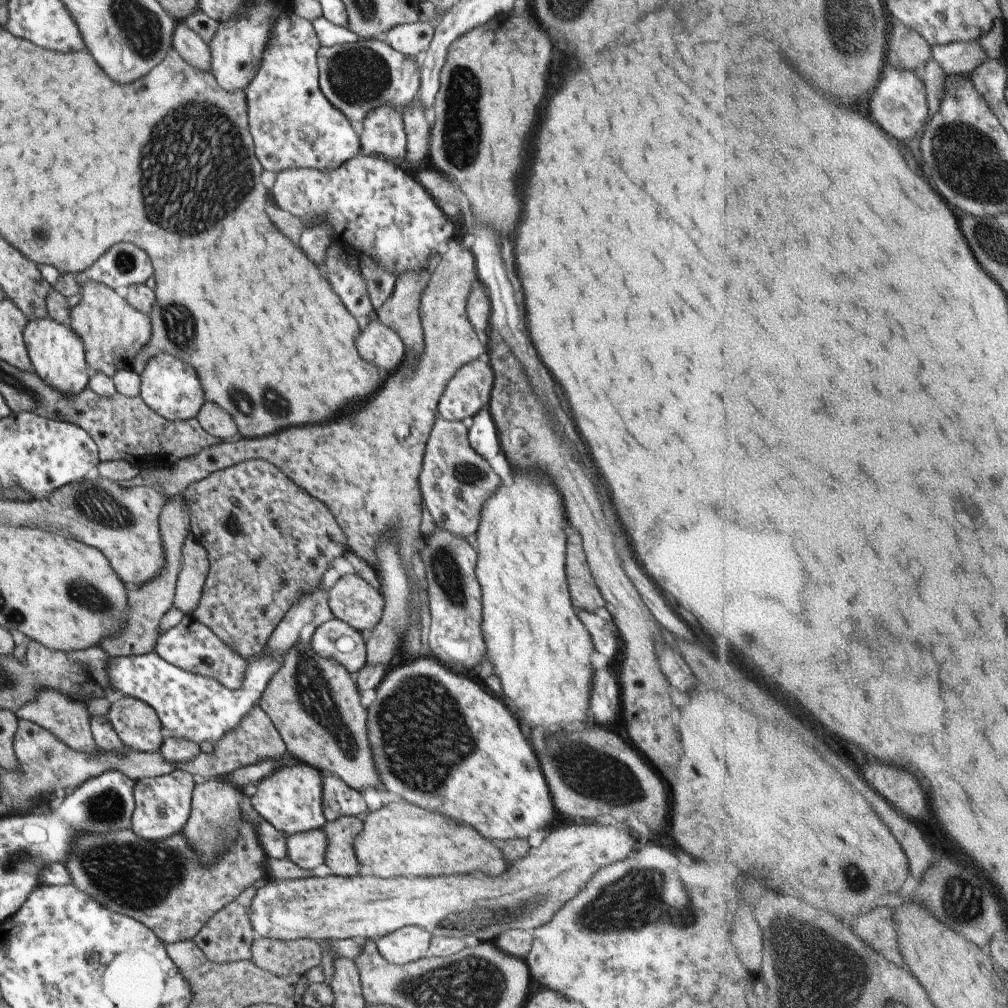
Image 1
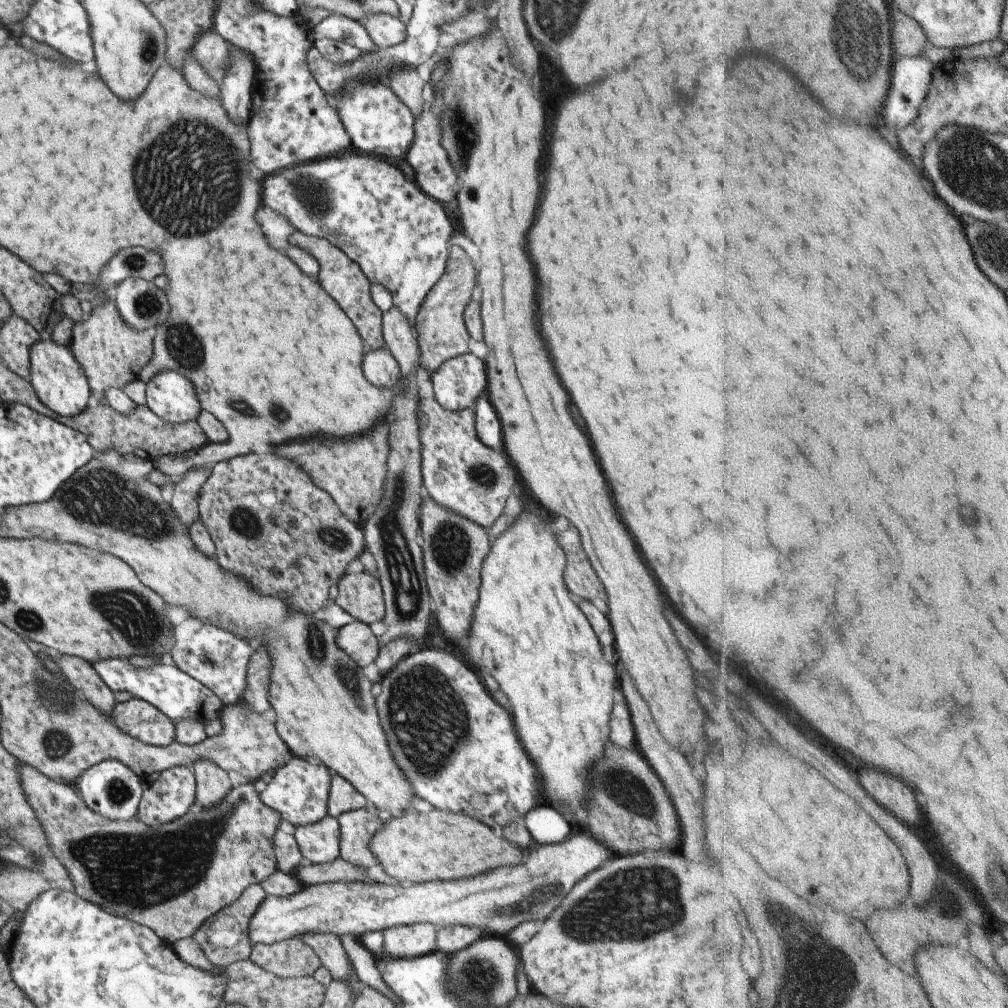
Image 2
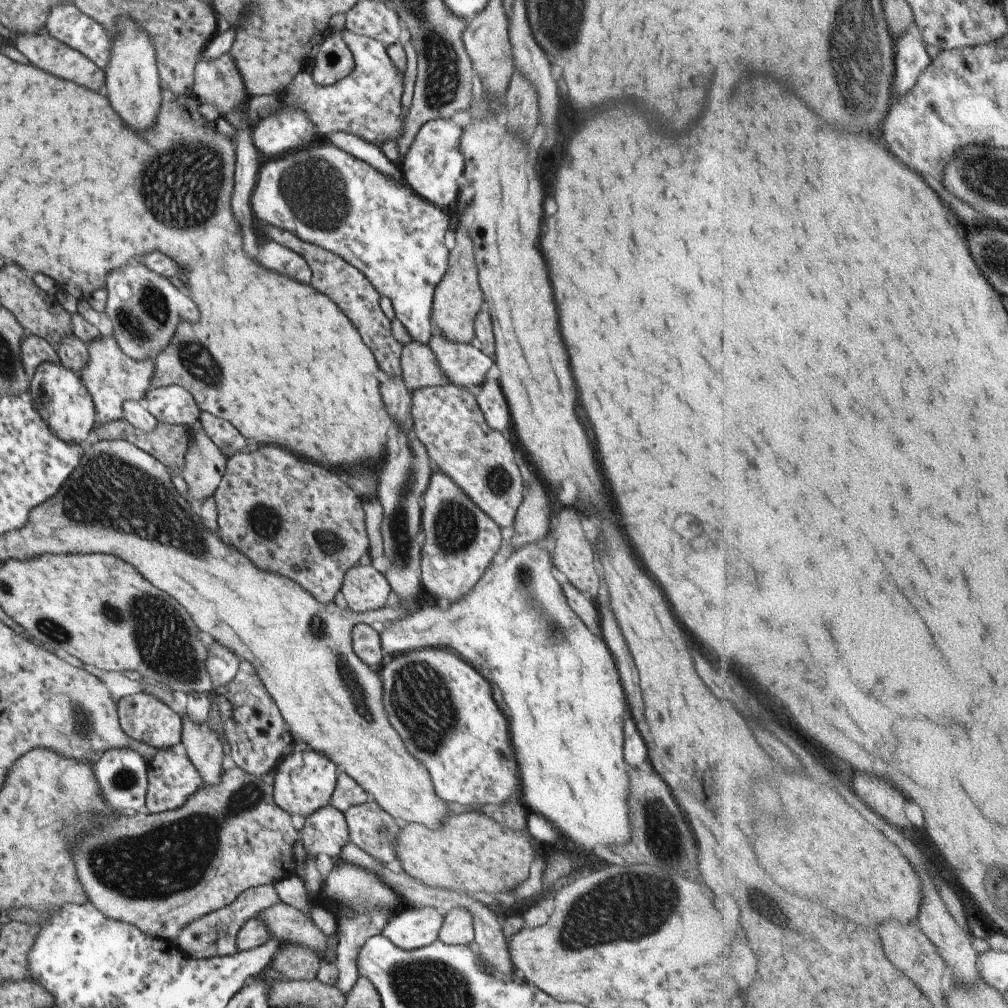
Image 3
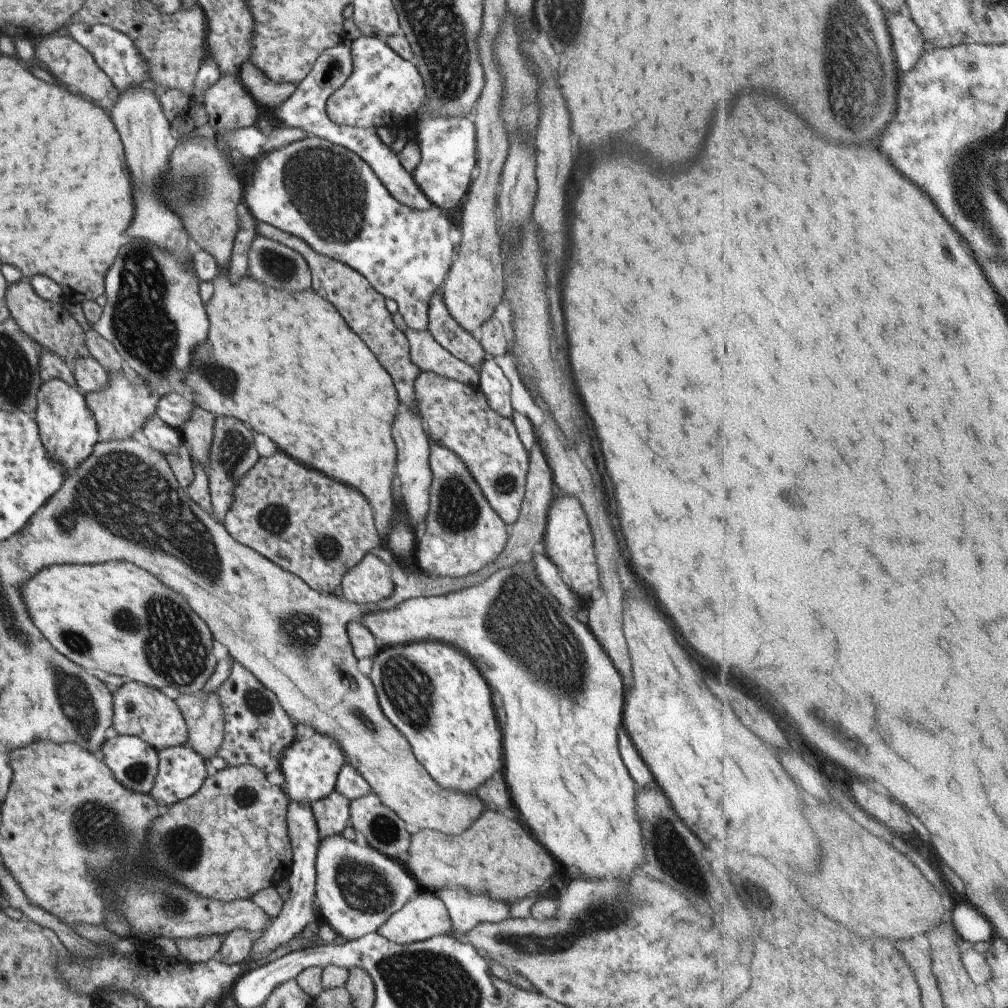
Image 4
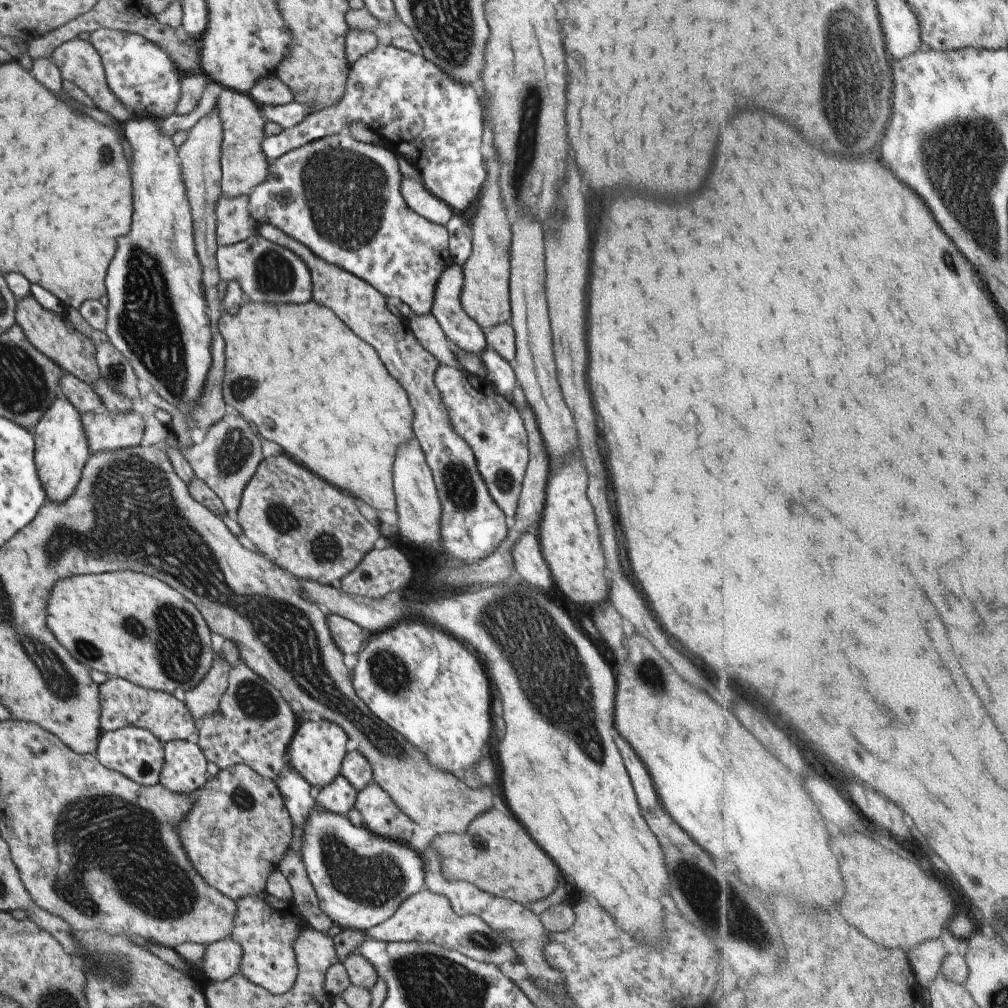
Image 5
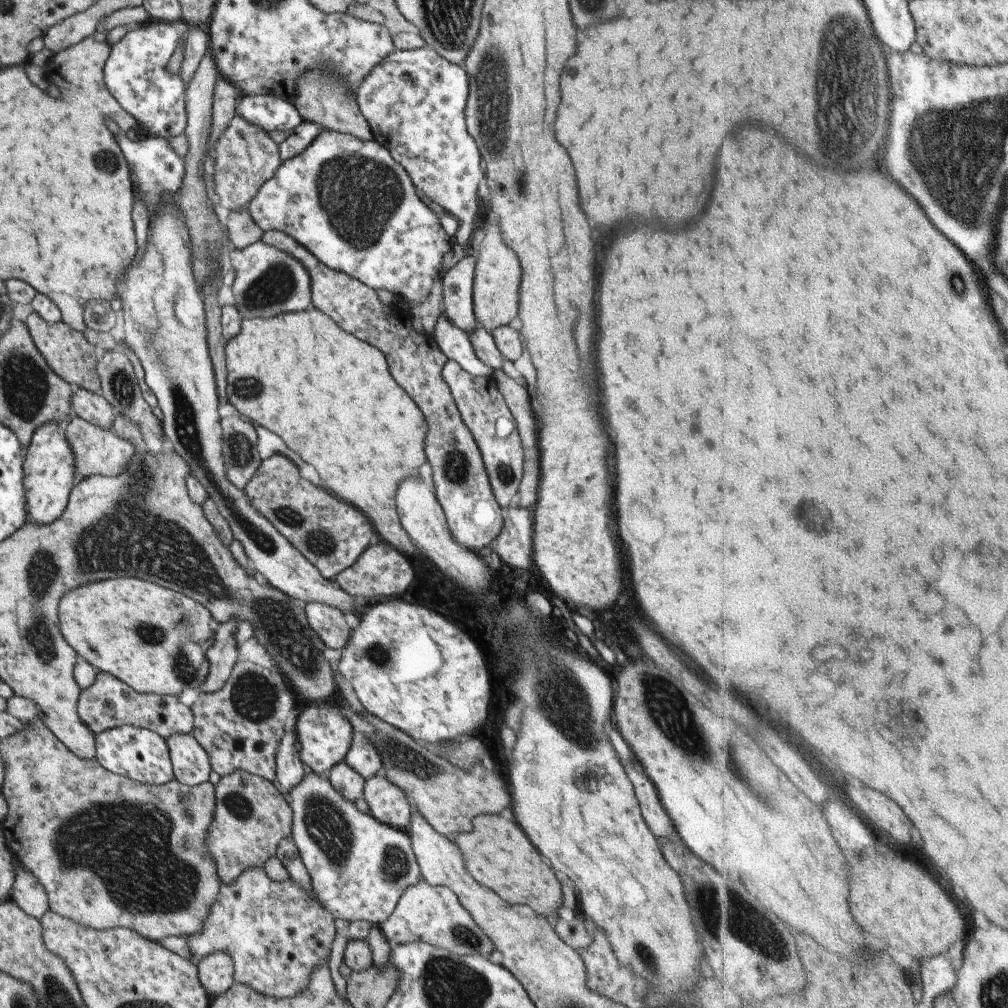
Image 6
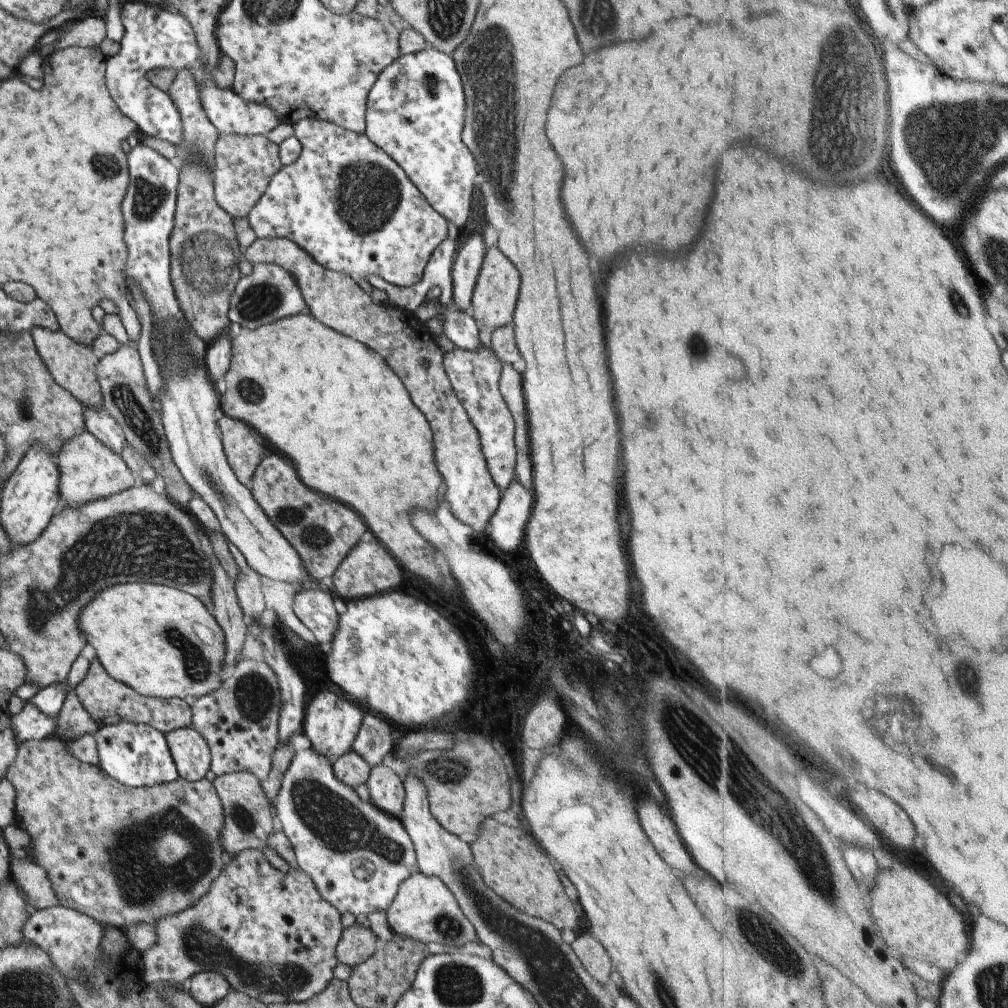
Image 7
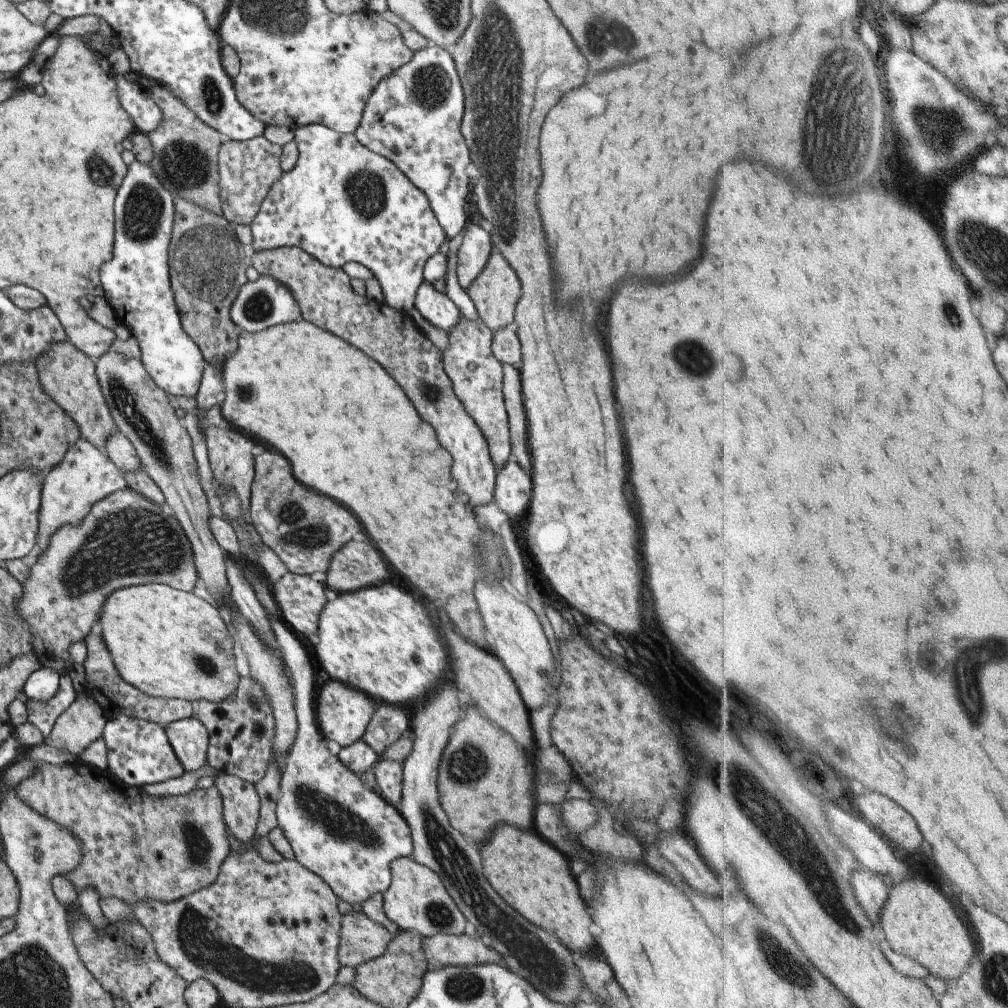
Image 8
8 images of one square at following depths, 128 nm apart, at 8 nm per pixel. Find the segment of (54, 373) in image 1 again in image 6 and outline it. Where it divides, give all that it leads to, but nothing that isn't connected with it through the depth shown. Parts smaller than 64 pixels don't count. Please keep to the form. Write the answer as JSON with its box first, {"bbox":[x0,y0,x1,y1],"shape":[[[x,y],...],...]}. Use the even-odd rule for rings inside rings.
{"bbox":[23,422,76,526],"shape":[[[55,422],[38,426],[31,435],[23,460],[23,492],[29,524],[47,526],[56,517],[61,516],[68,496],[76,481],[73,452],[62,430]]]}

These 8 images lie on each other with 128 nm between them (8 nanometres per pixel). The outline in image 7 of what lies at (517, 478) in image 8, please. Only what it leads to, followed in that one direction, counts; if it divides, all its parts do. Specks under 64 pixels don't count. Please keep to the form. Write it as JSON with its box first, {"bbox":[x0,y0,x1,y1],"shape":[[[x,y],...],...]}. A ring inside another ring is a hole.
{"bbox":[486,478,531,554],"shape":[[[515,478],[500,492],[499,504],[489,518],[486,534],[501,552],[509,554],[521,546],[531,504],[531,490],[525,490]]]}

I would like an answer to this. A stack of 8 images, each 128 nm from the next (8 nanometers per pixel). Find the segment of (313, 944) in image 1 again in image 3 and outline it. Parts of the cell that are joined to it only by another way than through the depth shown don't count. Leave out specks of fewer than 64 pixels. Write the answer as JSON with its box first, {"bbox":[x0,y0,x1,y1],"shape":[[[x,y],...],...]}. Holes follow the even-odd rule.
{"bbox":[267,943,320,982],"shape":[[[282,943],[267,967],[287,980],[311,982],[316,979],[320,964],[312,950],[295,943]]]}

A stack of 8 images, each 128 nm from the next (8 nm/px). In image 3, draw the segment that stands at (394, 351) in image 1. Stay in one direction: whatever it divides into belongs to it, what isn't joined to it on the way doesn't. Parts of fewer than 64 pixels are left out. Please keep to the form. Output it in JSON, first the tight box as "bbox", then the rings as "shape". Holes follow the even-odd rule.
{"bbox":[377,369,413,432],"shape":[[[381,369],[377,374],[379,380],[379,394],[385,407],[385,412],[393,422],[397,424],[401,432],[413,432],[413,420],[411,420],[411,400],[402,378],[387,376]]]}

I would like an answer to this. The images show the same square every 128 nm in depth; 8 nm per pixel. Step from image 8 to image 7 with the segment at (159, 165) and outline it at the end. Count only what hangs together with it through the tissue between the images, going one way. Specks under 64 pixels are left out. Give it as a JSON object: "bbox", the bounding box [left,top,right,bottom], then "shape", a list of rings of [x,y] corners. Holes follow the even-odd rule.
{"bbox":[165,68,218,174],"shape":[[[187,68],[176,72],[175,78],[165,94],[167,94],[167,96],[171,98],[171,102],[175,104],[177,114],[179,114],[179,120],[181,120],[181,140],[179,140],[179,144],[175,146],[175,148],[177,148],[178,157],[174,163],[179,167],[180,161],[185,158],[185,154],[189,154],[191,150],[195,150],[195,152],[199,152],[199,154],[203,156],[207,170],[213,174],[213,159],[215,156],[213,144],[215,144],[215,140],[217,140],[218,131],[211,125],[201,109],[195,88],[195,80],[193,80],[193,72],[187,70]]]}

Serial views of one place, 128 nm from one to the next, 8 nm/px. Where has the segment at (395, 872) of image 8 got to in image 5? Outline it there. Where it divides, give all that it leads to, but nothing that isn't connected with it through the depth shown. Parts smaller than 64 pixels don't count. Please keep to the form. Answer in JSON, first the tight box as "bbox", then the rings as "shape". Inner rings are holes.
{"bbox":[364,887,517,965],"shape":[[[424,887],[405,898],[389,918],[369,927],[364,934],[366,938],[385,942],[433,941],[445,945],[445,948],[449,948],[449,950],[456,950],[470,959],[495,965],[505,961],[515,963],[515,958],[517,958],[513,954],[511,942],[507,938],[503,938],[501,932],[491,930],[478,916],[457,916],[451,910],[445,896],[433,893]]]}

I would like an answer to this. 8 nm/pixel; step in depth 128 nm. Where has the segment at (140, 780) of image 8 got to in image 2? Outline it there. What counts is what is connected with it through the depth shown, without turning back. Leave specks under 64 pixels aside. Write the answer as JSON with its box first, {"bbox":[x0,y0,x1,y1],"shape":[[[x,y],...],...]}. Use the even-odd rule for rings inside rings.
{"bbox":[73,760,142,820],"shape":[[[103,760],[83,770],[73,784],[81,802],[107,820],[127,820],[136,814],[137,805],[141,800],[142,786],[140,776],[131,772],[119,760]]]}

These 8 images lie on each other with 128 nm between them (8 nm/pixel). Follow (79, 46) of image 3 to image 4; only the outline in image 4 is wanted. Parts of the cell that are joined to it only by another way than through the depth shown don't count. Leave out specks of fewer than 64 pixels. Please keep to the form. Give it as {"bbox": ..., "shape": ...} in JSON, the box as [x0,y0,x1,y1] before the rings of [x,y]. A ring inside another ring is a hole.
{"bbox":[64,20,152,92],"shape":[[[74,20],[67,22],[64,27],[69,38],[73,38],[77,44],[81,44],[91,54],[95,64],[109,78],[118,92],[123,92],[123,90],[137,86],[137,84],[152,85],[151,78],[149,78],[149,68],[143,62],[143,58],[137,54],[135,44],[129,36],[115,32],[113,28],[105,25],[83,24],[83,22],[74,22]]]}

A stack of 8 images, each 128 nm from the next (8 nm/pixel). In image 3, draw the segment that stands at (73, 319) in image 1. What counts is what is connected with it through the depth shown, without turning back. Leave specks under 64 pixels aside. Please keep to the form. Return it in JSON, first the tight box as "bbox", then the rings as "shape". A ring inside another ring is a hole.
{"bbox":[79,326,154,424],"shape":[[[103,326],[101,336],[91,340],[87,346],[87,362],[81,368],[79,374],[80,381],[83,383],[87,394],[91,397],[95,417],[98,424],[111,424],[123,419],[123,410],[121,404],[125,400],[134,400],[143,402],[143,398],[151,387],[151,376],[154,371],[154,360],[145,358],[143,362],[131,360],[125,352],[119,350],[117,342],[113,336],[106,335],[106,328]]]}

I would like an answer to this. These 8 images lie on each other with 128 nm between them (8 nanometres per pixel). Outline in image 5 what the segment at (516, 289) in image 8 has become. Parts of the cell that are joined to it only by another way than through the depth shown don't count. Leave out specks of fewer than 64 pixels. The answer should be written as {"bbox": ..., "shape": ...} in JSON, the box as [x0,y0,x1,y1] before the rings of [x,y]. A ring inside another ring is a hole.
{"bbox":[459,156,511,329],"shape":[[[493,156],[487,162],[487,172],[485,182],[478,194],[477,208],[475,214],[470,219],[471,224],[471,252],[461,264],[461,274],[463,274],[463,286],[459,294],[459,302],[463,312],[481,328],[486,329],[496,324],[505,323],[511,318],[511,308],[509,308],[509,246],[511,246],[510,217],[501,204],[499,196],[499,162]]]}

